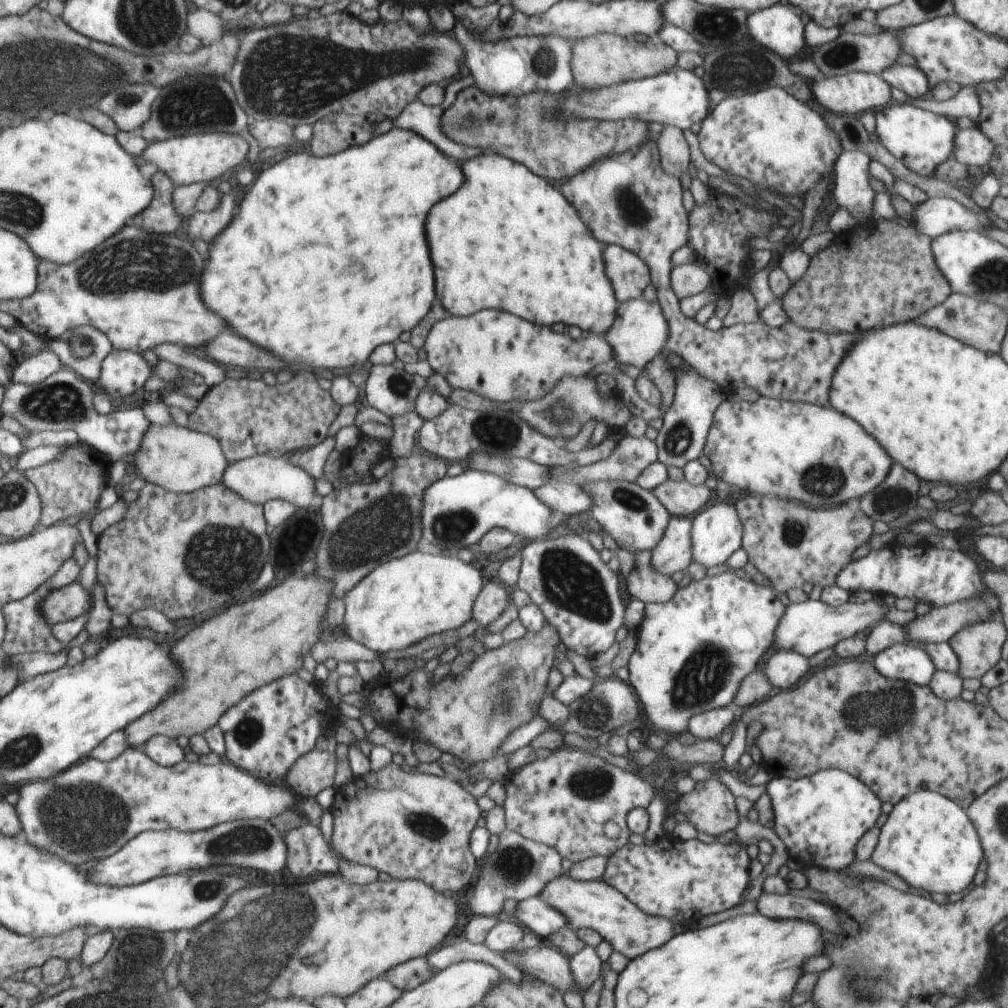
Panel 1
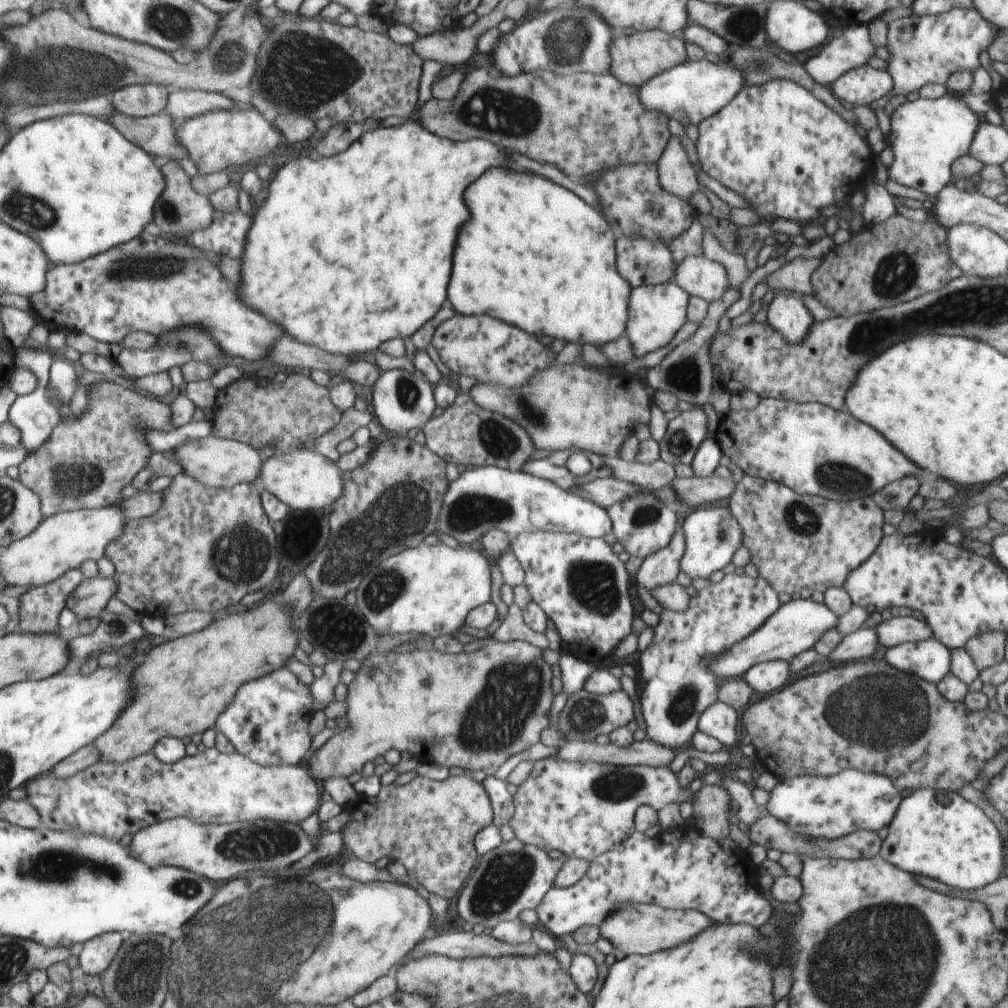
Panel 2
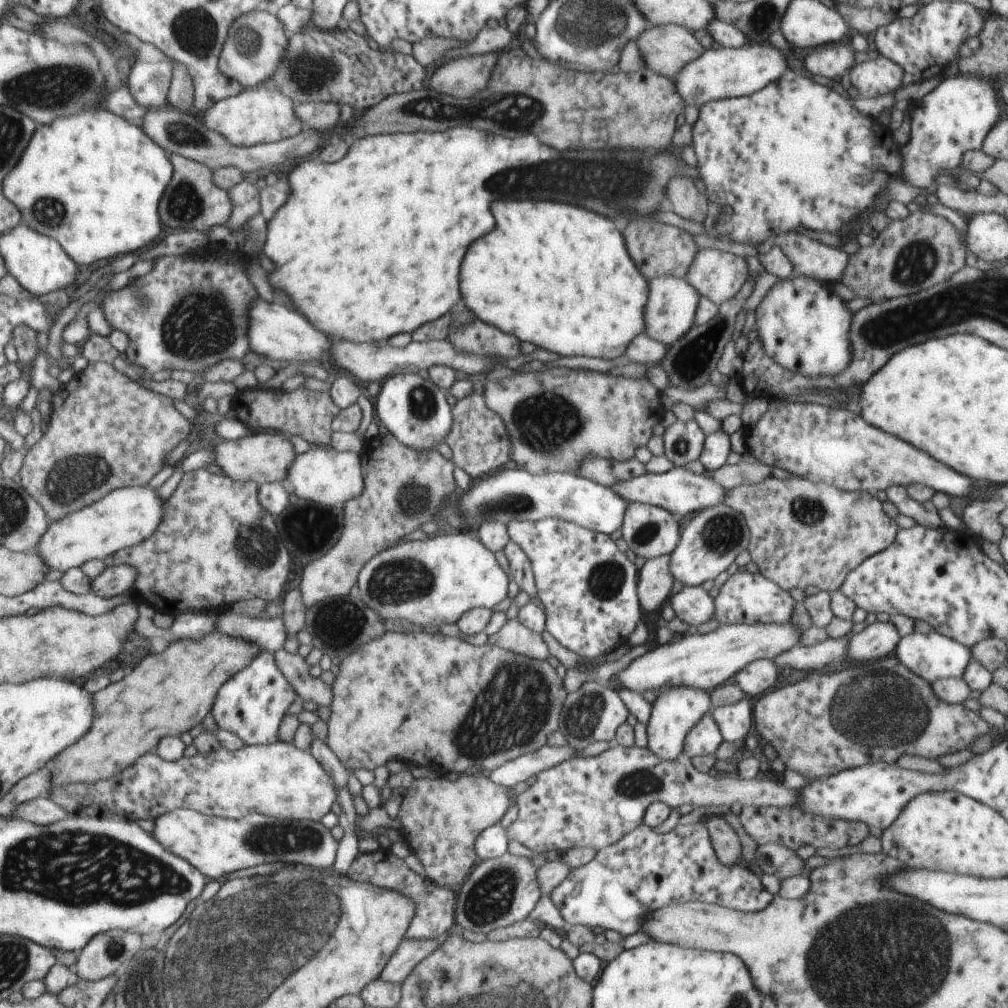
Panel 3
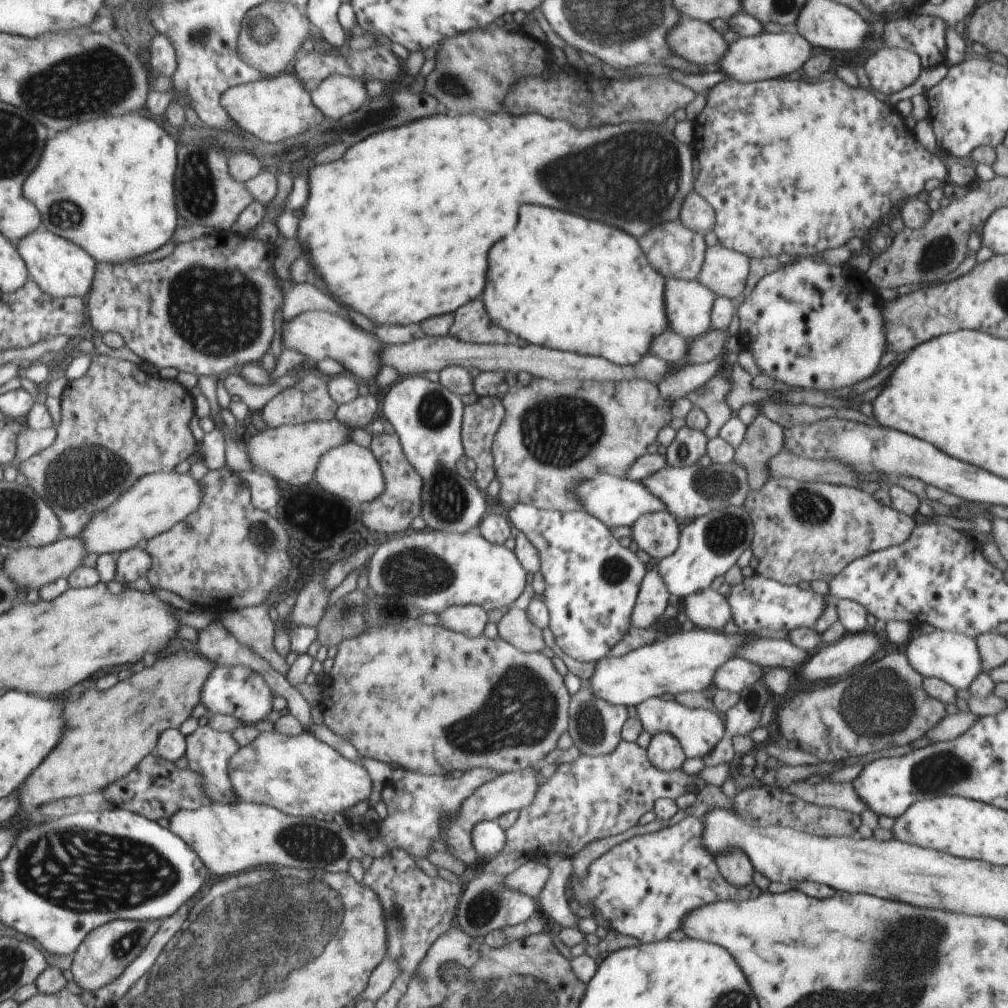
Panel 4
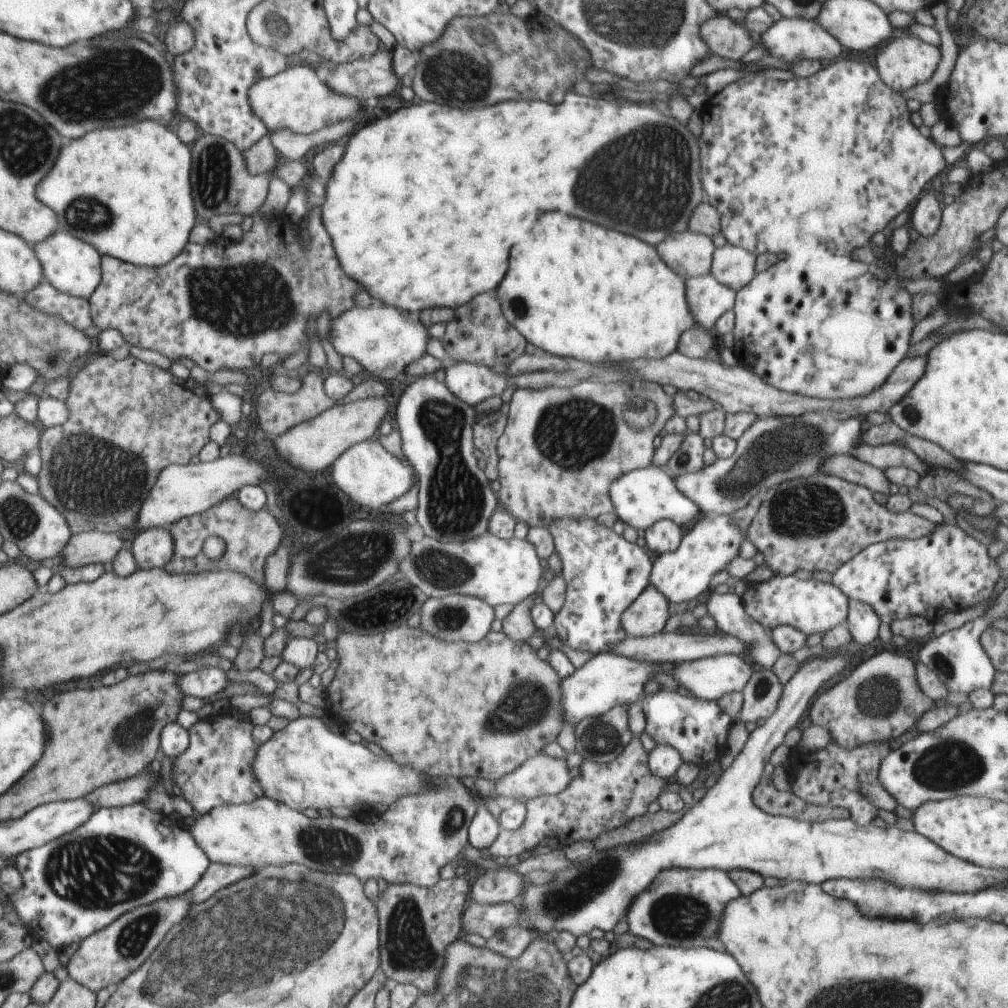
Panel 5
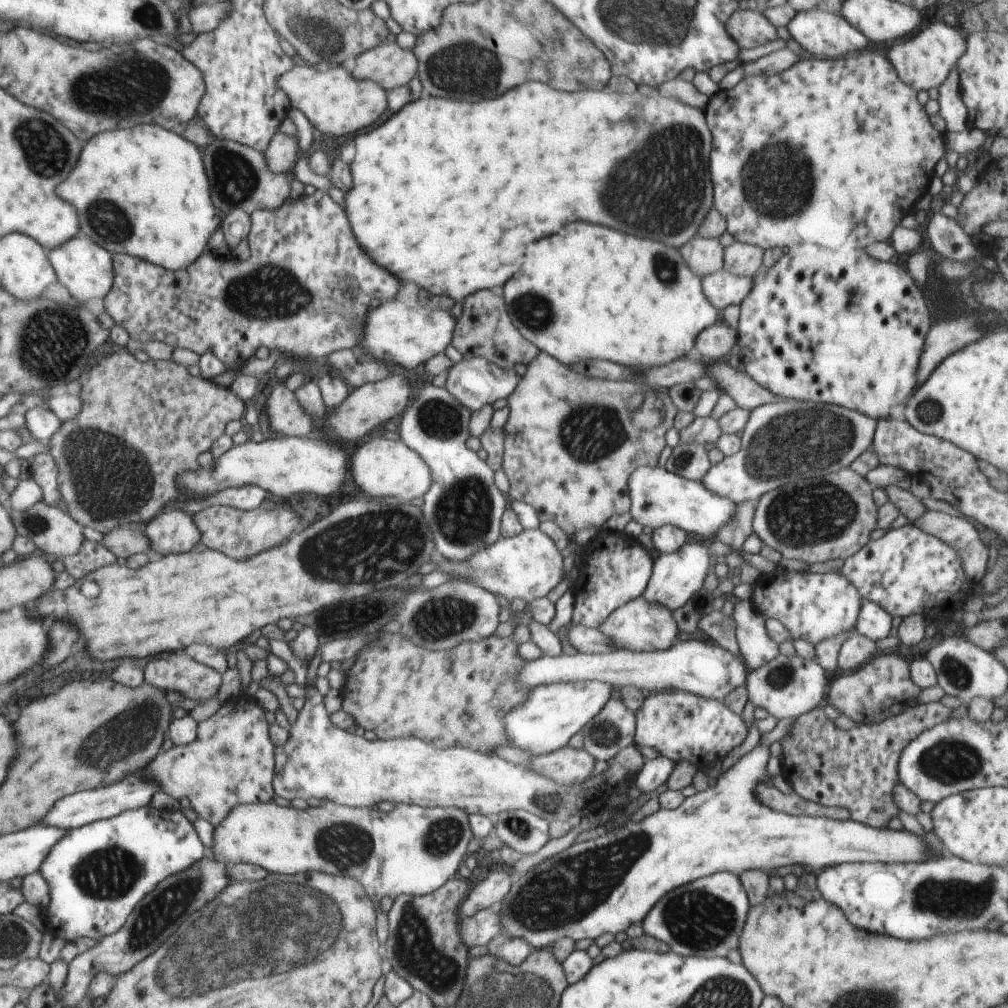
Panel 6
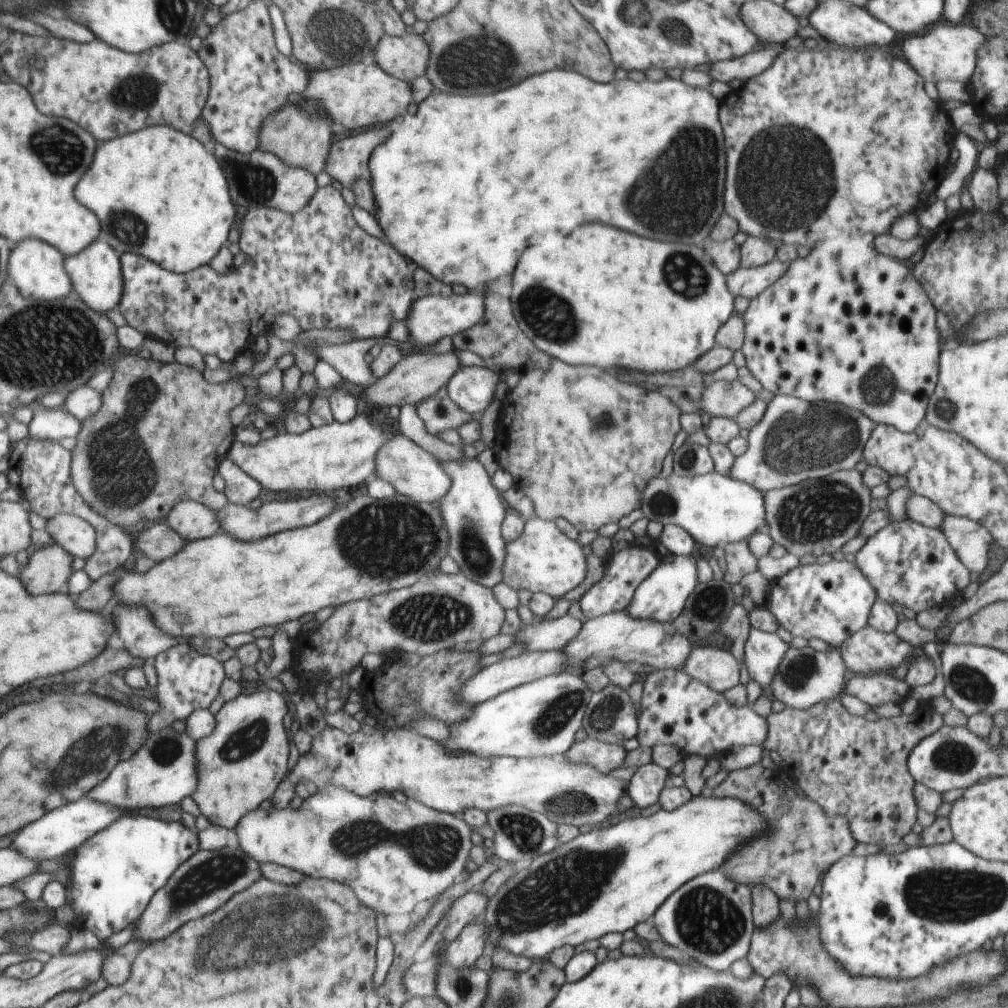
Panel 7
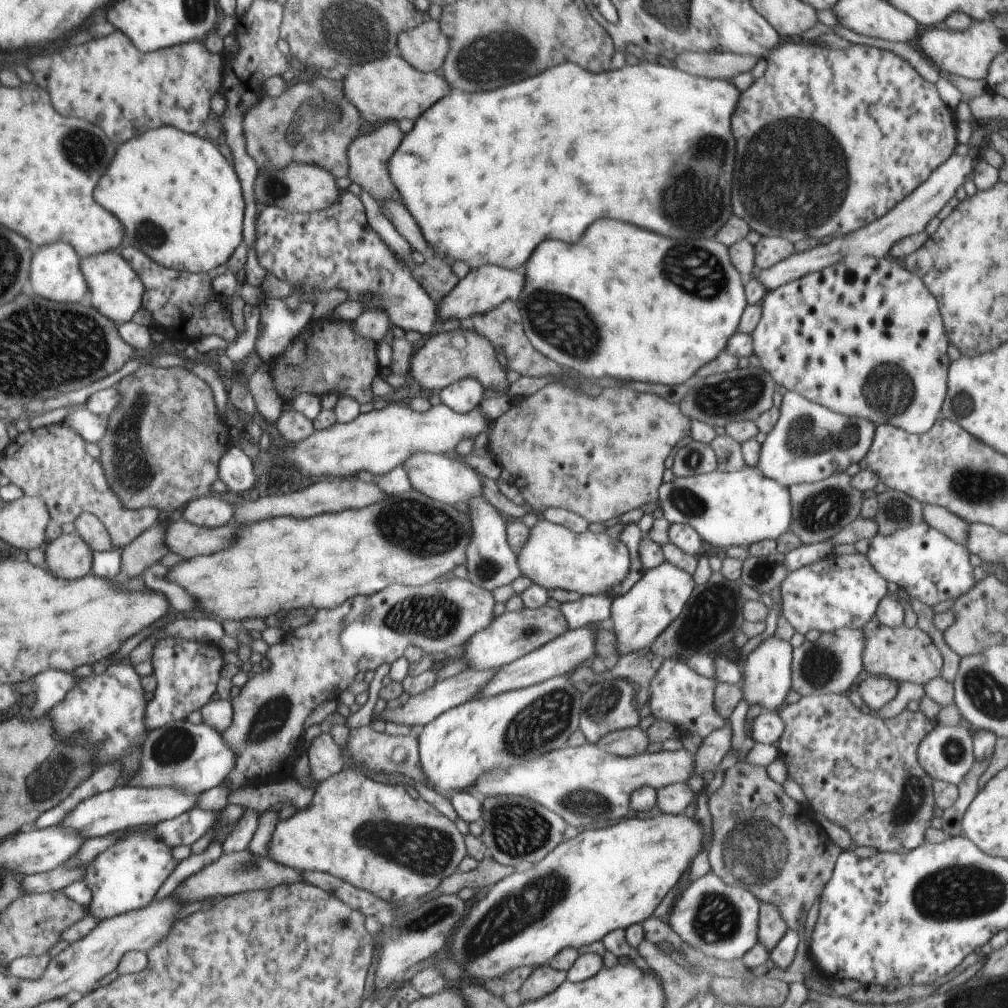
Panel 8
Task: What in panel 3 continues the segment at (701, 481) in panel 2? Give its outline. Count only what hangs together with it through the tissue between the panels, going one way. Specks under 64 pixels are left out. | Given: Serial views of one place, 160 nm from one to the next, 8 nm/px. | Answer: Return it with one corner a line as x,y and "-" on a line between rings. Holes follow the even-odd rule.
746,456
738,464
726,464
716,471
706,471
706,478
718,482
722,488
730,491
741,485
750,485
772,478
774,466
766,466
753,458

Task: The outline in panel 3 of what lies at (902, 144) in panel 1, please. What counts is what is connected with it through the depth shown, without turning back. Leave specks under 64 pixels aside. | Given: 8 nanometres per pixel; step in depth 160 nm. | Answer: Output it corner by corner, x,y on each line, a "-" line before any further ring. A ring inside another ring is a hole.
960,74
944,79
924,98
911,103
910,140
901,147
900,174
904,183
926,189
936,184
936,176
942,170
954,170
959,166
967,151
981,150
984,138
1000,120
1001,108
997,102
1000,95
980,76

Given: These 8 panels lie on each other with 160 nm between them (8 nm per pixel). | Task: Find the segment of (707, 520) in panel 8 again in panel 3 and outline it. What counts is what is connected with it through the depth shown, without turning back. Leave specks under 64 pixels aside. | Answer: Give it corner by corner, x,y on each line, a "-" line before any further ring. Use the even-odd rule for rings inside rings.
512,468
492,471
484,478
473,481
470,490
458,498
458,504
460,514
464,514
464,522
472,528
480,528
484,522
502,522
506,525
510,520
560,518
608,535
622,528
626,508
630,506
628,500
620,498
620,494
616,494
611,487
596,484
574,473
536,475

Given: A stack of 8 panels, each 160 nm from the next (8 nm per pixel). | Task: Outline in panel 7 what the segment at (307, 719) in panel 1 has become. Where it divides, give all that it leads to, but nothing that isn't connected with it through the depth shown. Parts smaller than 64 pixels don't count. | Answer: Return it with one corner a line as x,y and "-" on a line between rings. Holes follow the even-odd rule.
176,643
158,653
154,658
158,677
158,695
160,711
149,716
149,732
172,725
176,720
188,718
196,709
208,709
218,696
222,681
226,678
223,663
209,655
197,654
187,643

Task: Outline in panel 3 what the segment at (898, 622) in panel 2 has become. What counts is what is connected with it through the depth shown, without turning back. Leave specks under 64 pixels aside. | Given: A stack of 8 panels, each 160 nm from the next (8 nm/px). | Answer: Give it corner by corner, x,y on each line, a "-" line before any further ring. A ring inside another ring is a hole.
878,622
867,626
859,634
850,635
845,662
859,664
879,660
892,654
901,640
892,622

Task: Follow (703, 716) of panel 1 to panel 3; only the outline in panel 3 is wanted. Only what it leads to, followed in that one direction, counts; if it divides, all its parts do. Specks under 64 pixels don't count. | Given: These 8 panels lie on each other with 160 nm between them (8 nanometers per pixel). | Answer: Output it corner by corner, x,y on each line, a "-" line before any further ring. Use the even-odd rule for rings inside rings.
745,697
735,704
723,705
711,710
714,722
720,728
722,739
734,742
745,738
754,724
754,712
751,709
750,697

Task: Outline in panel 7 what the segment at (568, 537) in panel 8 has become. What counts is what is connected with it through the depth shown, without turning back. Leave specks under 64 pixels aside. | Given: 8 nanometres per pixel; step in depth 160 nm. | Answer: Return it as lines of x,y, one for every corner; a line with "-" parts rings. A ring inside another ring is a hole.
538,516
528,519
523,533
515,541
506,543
502,582
514,590
546,593
560,599
584,579
586,558
582,548
575,540
569,539
554,521
545,521

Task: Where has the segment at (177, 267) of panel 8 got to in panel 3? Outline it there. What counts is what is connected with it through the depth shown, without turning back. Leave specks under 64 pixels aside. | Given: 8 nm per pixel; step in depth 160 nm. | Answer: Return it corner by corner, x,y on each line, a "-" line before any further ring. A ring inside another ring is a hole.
101,108
86,110
66,118
56,118
50,124
50,128
40,126
40,130
36,130
36,134
32,134
32,142
28,142
28,150
24,150
24,158
20,158
20,162
14,166
14,170
4,180
4,194
22,212
23,223
40,234
54,238
80,266
92,268
99,263
124,256
124,254
136,253
140,248
141,250
149,248
163,238
164,227
160,226
160,218
158,218
158,202
160,202
160,198
162,198
162,194
164,194
173,176
170,156
168,158
166,156
168,154
164,154
162,148
156,142
152,142
152,138
148,138
142,128
128,122
126,118
120,118
120,116

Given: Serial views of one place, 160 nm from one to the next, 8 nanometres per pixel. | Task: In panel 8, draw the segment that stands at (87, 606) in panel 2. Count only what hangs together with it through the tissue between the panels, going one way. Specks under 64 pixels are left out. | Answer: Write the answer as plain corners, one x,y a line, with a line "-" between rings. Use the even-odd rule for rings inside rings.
208,495
191,500
180,512
193,525
215,529
228,524
234,508
232,504

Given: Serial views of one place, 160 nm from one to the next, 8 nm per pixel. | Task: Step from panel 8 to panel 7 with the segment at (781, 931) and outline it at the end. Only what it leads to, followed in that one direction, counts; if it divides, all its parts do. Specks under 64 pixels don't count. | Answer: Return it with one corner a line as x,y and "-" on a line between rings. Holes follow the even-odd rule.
763,884
754,885
751,888
751,897
755,927
767,927
771,922
780,918
779,896
769,886

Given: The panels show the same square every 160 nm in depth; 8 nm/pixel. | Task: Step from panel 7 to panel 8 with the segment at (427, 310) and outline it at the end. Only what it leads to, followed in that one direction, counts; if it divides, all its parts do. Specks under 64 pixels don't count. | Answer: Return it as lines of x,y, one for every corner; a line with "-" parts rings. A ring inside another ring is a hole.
484,265
476,270
472,270
466,278
437,302
437,320
445,322
448,319
466,321
470,317
487,313
494,307
502,304
506,298
514,301
520,296
525,285
525,268
510,270
496,265

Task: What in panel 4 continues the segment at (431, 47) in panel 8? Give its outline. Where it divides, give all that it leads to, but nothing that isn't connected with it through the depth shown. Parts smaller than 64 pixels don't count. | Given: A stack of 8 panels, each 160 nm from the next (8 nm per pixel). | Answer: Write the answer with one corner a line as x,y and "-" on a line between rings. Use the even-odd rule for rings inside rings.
340,75
324,79
309,95
325,118
334,120
358,110
370,98
365,83

